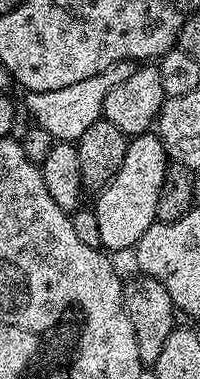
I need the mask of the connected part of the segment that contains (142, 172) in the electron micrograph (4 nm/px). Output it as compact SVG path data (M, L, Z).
M146 133L144 135L134 135L130 138L127 157L123 157L123 165L119 173L109 183L108 187L102 187L96 196L97 207L95 214L99 221L99 237L101 238L100 246L106 247L109 251L125 251L136 248L137 242L147 233L151 224L157 222L155 205L159 202L159 189L163 189L163 177L165 171L171 165L171 160L165 153L165 146L161 136L156 133Z

